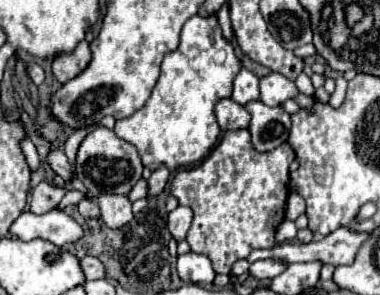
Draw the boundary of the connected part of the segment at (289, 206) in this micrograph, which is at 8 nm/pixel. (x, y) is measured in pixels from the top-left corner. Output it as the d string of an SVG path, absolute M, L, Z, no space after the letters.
M292 193L288 197L288 203L286 203L286 217L296 221L302 213L306 211L306 203L304 203L304 197L298 195L298 193Z

